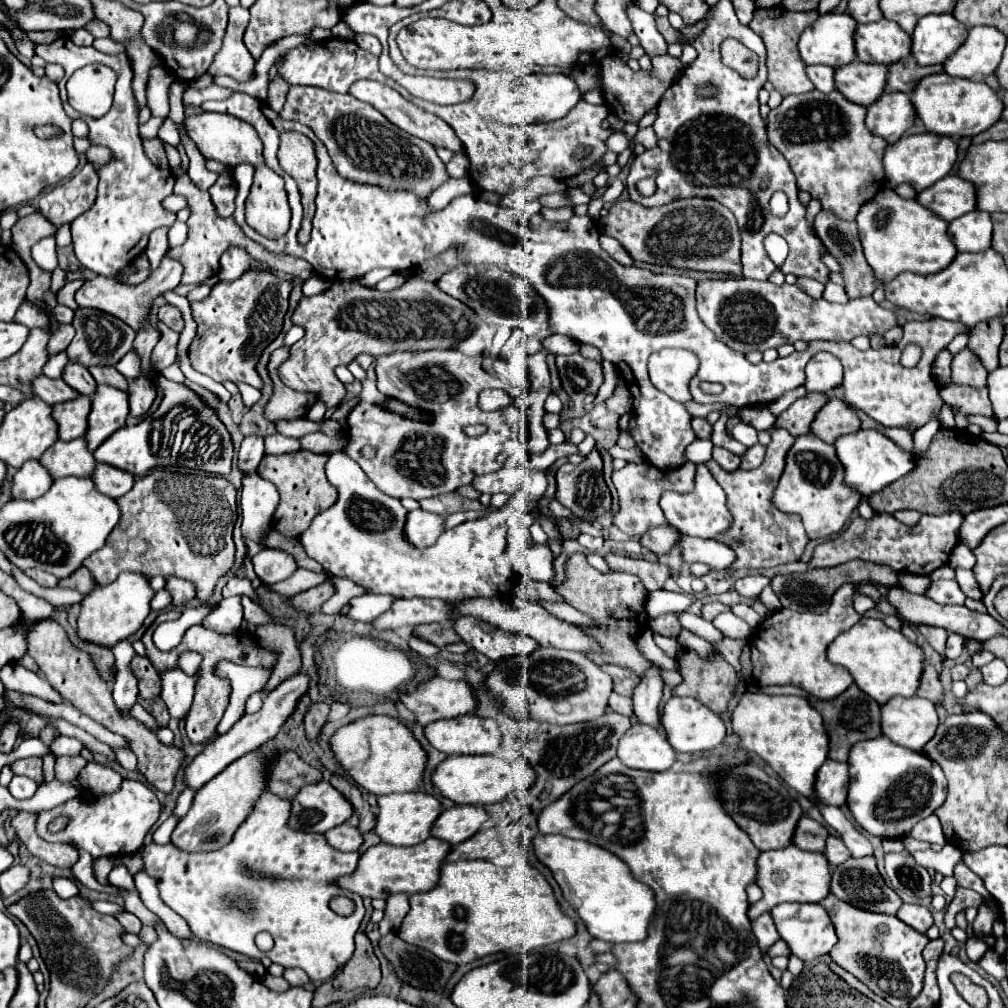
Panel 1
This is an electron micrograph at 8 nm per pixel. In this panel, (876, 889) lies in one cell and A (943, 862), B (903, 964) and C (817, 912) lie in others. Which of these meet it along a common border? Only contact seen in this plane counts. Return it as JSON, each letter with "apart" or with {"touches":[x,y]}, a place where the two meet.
{"A":"apart","B":{"touches":[859,908]},"C":"apart"}

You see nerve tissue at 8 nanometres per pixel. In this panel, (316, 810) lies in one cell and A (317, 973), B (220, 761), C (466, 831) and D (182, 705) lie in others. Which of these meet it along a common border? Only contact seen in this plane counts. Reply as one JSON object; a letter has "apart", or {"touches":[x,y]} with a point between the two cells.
{"A":{"touches":[298,829]},"B":"apart","C":"apart","D":"apart"}

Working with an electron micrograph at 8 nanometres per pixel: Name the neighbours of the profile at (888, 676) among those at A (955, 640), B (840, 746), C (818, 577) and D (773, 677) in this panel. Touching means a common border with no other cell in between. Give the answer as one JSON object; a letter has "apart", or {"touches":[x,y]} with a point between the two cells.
{"A":"apart","B":{"touches":[867,694]},"C":"apart","D":{"touches":[847,630]}}

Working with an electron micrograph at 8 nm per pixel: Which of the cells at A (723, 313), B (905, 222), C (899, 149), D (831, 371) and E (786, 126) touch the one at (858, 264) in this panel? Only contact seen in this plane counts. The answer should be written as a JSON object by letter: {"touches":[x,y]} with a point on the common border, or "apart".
{"A":{"touches":[860,297]},"B":{"touches":[866,259]},"C":"apart","D":"apart","E":{"touches":[838,216]}}

